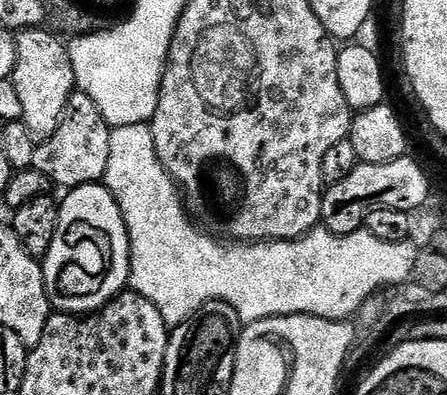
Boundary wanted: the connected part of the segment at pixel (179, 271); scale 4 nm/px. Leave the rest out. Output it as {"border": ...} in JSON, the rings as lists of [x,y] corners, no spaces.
{"border":[[[147,123],[113,127],[110,164],[106,164],[103,185],[114,196],[128,229],[128,243],[132,249],[132,270],[128,273],[131,293],[150,300],[150,304],[162,312],[162,320],[166,320],[169,328],[181,326],[208,302],[230,304],[244,324],[286,314],[348,320],[369,298],[379,295],[383,286],[403,286],[416,267],[418,250],[412,247],[411,241],[378,240],[378,236],[366,228],[352,234],[332,234],[317,228],[287,242],[227,242],[205,232],[190,217],[175,180],[164,169],[162,160],[158,160],[153,132]]]}

